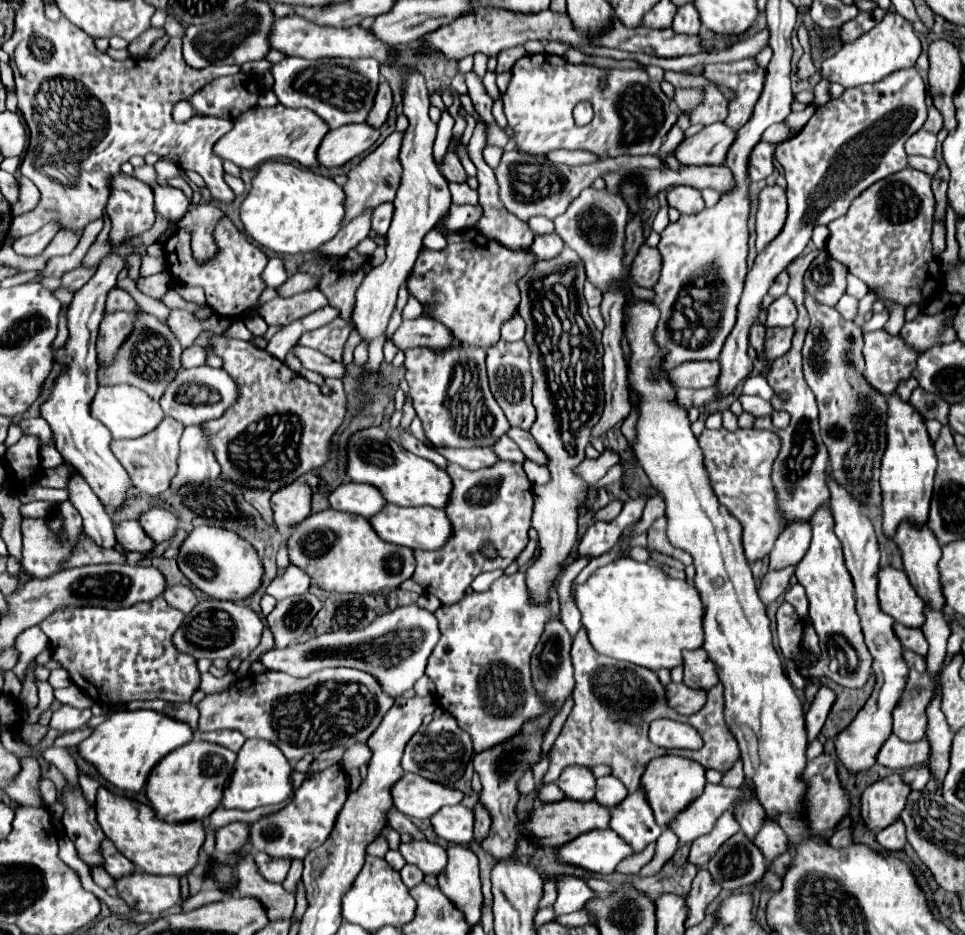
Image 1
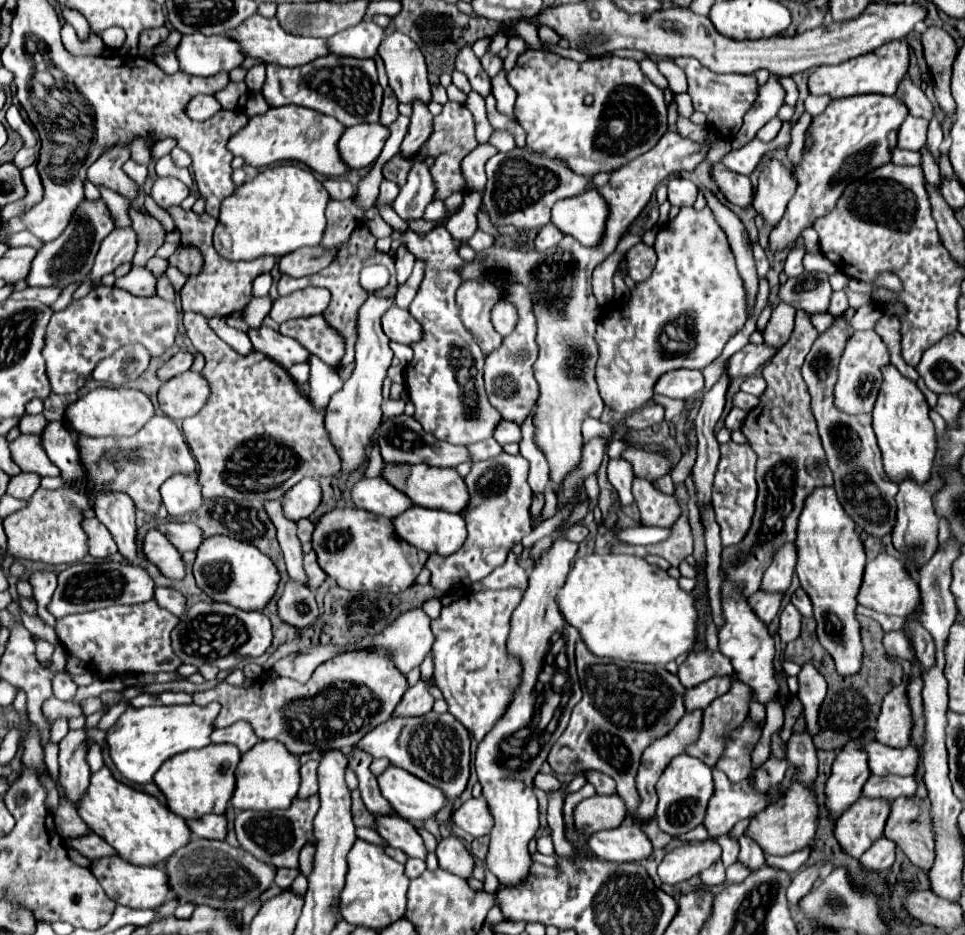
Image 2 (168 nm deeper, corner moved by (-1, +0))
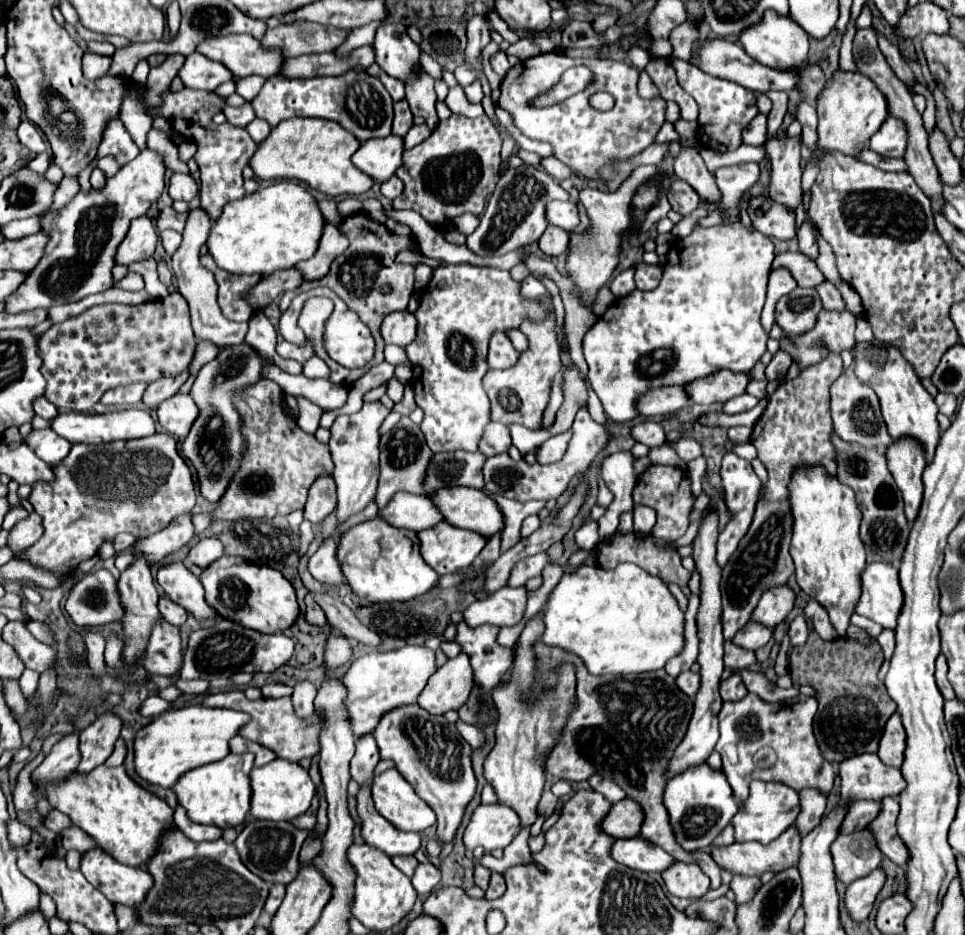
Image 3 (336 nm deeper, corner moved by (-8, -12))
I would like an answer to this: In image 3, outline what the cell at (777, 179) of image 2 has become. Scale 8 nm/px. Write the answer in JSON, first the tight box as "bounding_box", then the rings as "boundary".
{"bounding_box":[766,136,802,208],"boundary":[[[802,136],[774,138],[766,142],[766,154],[772,160],[770,198],[774,202],[782,202],[788,208],[796,208],[802,196],[800,148],[802,148]]]}

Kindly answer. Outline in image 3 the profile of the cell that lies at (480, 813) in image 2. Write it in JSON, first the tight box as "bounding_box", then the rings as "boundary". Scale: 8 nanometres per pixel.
{"bounding_box":[464,804,520,852],"boundary":[[[480,804],[464,832],[464,844],[468,850],[482,846],[486,852],[494,848],[506,848],[518,834],[520,818],[506,804]]]}

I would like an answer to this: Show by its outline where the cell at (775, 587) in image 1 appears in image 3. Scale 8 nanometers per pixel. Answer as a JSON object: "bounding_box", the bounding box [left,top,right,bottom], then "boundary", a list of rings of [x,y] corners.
{"bounding_box":[732,622,772,650],"boundary":[[[748,622],[734,638],[732,642],[740,648],[746,648],[746,650],[758,650],[762,648],[768,640],[772,638],[772,628],[766,628],[766,626],[760,626],[756,622]]]}

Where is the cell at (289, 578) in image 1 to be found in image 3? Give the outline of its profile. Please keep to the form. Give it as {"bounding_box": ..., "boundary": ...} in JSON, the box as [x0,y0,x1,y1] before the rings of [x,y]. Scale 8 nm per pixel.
{"bounding_box":[308,538,344,584],"boundary":[[[328,538],[320,544],[320,548],[310,556],[308,570],[320,582],[326,582],[326,584],[344,582],[344,574],[342,574],[340,562],[336,558],[336,540]]]}

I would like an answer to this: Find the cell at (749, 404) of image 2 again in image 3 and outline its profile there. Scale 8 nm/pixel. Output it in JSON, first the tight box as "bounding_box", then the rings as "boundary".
{"bounding_box":[722,394,758,414],"boundary":[[[740,394],[740,396],[724,402],[724,408],[722,408],[722,410],[724,410],[726,414],[738,414],[738,412],[746,412],[746,410],[754,408],[756,404],[758,404],[758,400],[756,400],[754,396],[750,396],[750,394]]]}

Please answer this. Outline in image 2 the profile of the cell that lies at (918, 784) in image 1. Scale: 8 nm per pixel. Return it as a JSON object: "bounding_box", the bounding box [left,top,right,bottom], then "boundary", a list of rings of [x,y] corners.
{"bounding_box":[863,776,919,800],"boundary":[[[871,776],[863,786],[863,794],[869,798],[895,800],[899,796],[913,796],[919,788],[917,776]]]}

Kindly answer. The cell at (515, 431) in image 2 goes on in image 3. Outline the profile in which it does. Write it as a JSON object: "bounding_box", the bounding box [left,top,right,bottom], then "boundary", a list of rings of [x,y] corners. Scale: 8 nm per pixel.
{"bounding_box":[480,422,512,456],"boundary":[[[490,422],[488,428],[484,428],[484,436],[480,440],[480,452],[486,456],[494,456],[500,452],[506,452],[512,444],[512,438],[508,434],[508,428],[498,422]]]}

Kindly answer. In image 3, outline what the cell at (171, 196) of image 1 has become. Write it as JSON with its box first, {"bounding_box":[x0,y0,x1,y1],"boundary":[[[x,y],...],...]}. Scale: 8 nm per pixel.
{"bounding_box":[168,174,198,202],"boundary":[[[172,174],[168,194],[172,200],[190,202],[198,194],[198,184],[194,182],[192,174]]]}

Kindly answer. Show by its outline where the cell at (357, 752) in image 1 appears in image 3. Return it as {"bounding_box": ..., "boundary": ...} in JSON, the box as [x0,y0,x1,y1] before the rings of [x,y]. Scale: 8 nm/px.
{"bounding_box":[374,704,476,842],"boundary":[[[408,704],[386,712],[376,726],[374,738],[380,748],[380,758],[394,760],[398,772],[412,784],[416,794],[424,798],[438,818],[438,840],[450,842],[460,826],[464,808],[476,792],[476,778],[472,770],[472,748],[458,734],[456,726],[444,716],[434,716],[418,704]]]}

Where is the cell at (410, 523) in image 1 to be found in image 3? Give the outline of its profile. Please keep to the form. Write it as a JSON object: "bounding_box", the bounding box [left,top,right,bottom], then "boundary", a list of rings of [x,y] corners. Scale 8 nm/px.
{"bounding_box":[418,522,486,574],"boundary":[[[448,522],[418,532],[422,558],[440,574],[460,572],[472,566],[480,550],[486,546],[486,538],[472,530],[456,528]]]}

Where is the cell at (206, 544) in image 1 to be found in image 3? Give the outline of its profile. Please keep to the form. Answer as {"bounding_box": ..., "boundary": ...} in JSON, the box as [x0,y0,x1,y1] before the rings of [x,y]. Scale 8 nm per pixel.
{"bounding_box":[200,556,300,634],"boundary":[[[222,556],[200,574],[200,580],[206,590],[206,602],[222,618],[234,620],[250,630],[262,634],[282,632],[290,628],[300,616],[300,606],[296,602],[296,590],[292,582],[270,566],[252,564],[240,556]]]}

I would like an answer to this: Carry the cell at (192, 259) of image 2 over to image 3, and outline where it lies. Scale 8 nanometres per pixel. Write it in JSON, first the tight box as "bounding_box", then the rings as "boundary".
{"bounding_box":[172,208,248,348],"boundary":[[[194,208],[188,212],[188,220],[186,220],[186,228],[182,232],[182,244],[180,248],[174,252],[172,256],[172,270],[174,270],[174,278],[176,278],[176,286],[178,292],[188,300],[190,304],[190,314],[192,314],[192,328],[198,340],[208,340],[214,346],[222,348],[222,346],[230,346],[230,344],[242,344],[248,324],[246,322],[232,322],[228,318],[224,318],[224,314],[220,312],[218,300],[216,300],[216,280],[212,276],[210,270],[206,270],[200,264],[200,248],[204,246],[206,238],[208,238],[208,228],[212,228],[212,220],[210,216],[204,212],[204,208]]]}

